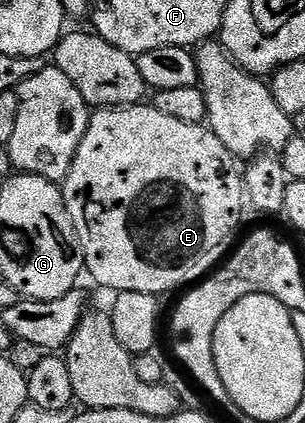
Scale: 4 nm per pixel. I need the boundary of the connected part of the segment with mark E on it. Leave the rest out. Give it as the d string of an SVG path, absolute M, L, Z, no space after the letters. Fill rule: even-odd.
M152 104L95 109L84 132L84 140L80 140L80 148L72 160L72 168L60 189L74 231L78 234L78 242L82 246L85 273L91 274L100 285L107 286L113 292L144 292L159 296L170 294L173 290L181 291L201 282L223 261L224 256L235 249L240 238L238 229L242 226L242 202L244 206L247 201L243 167L239 159L228 152L224 144L220 144L218 137L205 125L183 124L172 116L164 116L164 112L160 112Z

